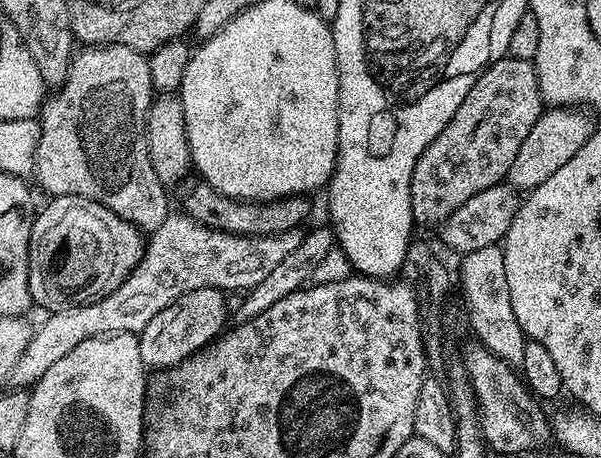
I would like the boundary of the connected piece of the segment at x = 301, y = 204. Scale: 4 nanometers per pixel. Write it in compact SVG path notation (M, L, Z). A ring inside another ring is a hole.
M199 181L185 195L182 210L196 223L234 235L277 235L296 230L311 211L307 195L291 195L283 199L259 202L225 197L208 183Z

